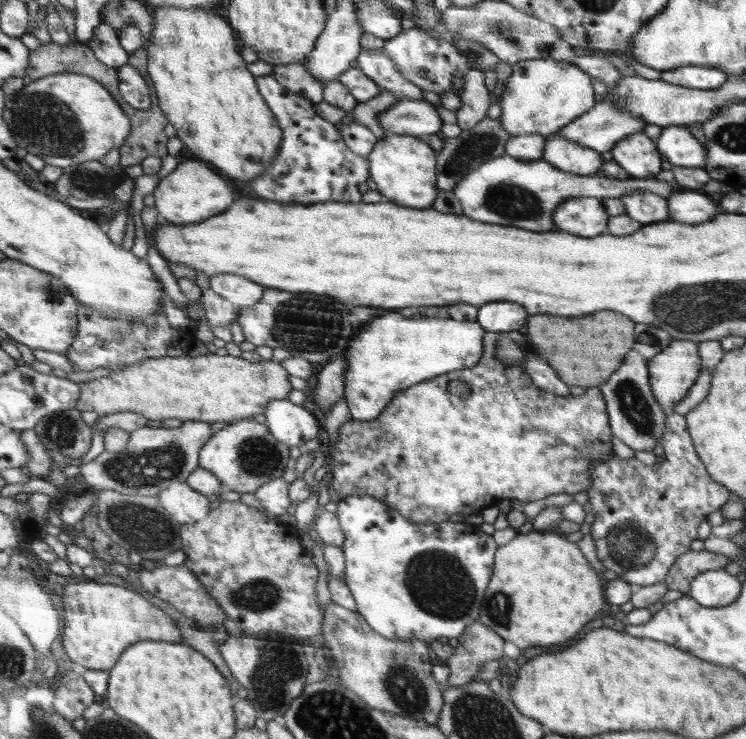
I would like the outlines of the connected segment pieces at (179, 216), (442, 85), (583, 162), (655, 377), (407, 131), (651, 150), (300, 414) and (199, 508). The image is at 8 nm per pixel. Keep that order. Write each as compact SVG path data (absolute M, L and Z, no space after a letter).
M181 159L178 166L167 174L152 192L156 203L159 220L168 221L175 225L199 223L222 210L226 210L234 202L232 186L216 174L209 164L198 159Z
M414 27L403 30L394 38L385 39L382 51L397 65L406 80L410 80L423 90L438 95L444 93L460 95L466 88L466 74L472 69L471 63L464 58L448 34L436 37L422 27Z
M560 134L548 137L541 158L564 172L580 176L594 175L605 162L600 151Z
M673 340L662 352L647 361L649 383L654 399L660 409L670 414L671 410L682 402L695 384L702 368L702 356L699 343L687 340Z
M402 99L378 116L380 125L391 135L429 136L442 128L442 118L425 99Z
M636 132L615 146L612 160L636 178L653 178L662 172L662 158L656 145L645 133Z
M272 400L264 412L270 432L285 446L304 449L304 445L318 436L316 418L302 406L284 400Z
M174 483L157 496L158 502L182 525L202 521L211 512L209 497L188 483Z

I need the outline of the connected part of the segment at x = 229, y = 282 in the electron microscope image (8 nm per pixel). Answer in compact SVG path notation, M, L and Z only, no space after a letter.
M214 274L209 277L210 289L238 309L248 309L263 298L264 288L236 274Z

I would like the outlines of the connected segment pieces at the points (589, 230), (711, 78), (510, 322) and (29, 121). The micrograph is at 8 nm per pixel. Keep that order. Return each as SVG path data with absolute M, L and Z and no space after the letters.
M576 198L570 202L564 202L555 210L554 224L560 230L580 234L584 238L598 236L606 230L606 222L610 220L606 214L606 207L598 198Z
M689 65L660 71L660 79L689 89L718 89L730 76L722 69Z
M492 302L488 306L481 306L476 315L476 321L485 331L510 332L518 330L526 324L526 310L516 302Z
M62 73L33 80L16 96L7 96L4 118L18 139L18 146L62 169L93 160L103 160L112 150L121 149L132 136L132 114L124 110L111 90L99 79L80 73Z

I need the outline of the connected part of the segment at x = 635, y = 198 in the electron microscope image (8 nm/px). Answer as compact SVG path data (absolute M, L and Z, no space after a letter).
M636 192L630 194L628 198L624 196L622 200L624 200L624 207L627 207L628 216L638 222L652 224L652 222L669 220L670 212L668 212L666 198L660 198L652 192Z

